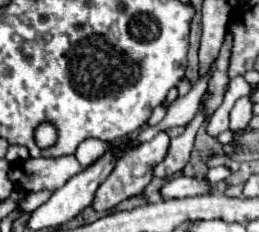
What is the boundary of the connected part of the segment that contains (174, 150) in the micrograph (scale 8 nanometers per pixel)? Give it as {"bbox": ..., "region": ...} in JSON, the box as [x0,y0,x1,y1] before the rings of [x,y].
{"bbox":[154,105,204,179],"region":[[[200,105],[200,111],[196,113],[196,117],[188,123],[188,127],[184,129],[182,135],[174,137],[170,141],[170,147],[168,147],[168,153],[166,153],[166,159],[162,163],[158,163],[154,167],[154,177],[160,177],[160,179],[166,179],[166,177],[172,177],[176,175],[178,171],[182,171],[182,167],[188,165],[190,161],[190,153],[192,153],[192,147],[194,147],[194,135],[196,131],[202,127],[204,123],[204,113],[202,113],[202,105]]]}

